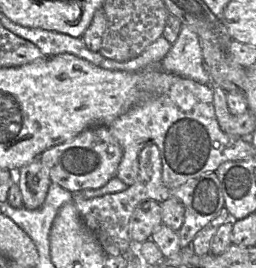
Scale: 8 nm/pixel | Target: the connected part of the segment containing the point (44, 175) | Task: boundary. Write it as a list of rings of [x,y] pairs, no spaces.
[[[39,158],[21,167],[18,186],[21,191],[23,206],[29,210],[41,207],[50,184],[48,169]]]

